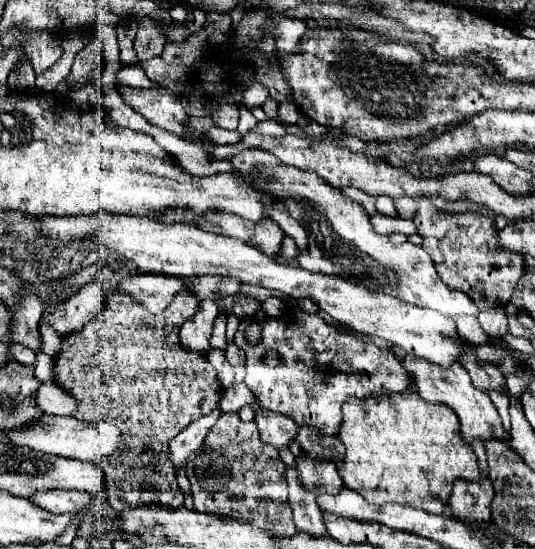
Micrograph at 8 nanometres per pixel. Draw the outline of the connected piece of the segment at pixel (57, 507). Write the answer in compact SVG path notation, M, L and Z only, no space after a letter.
M49 491L49 493L39 493L39 497L35 497L35 503L51 513L79 513L81 509L85 509L91 503L93 495L85 493L85 491Z

